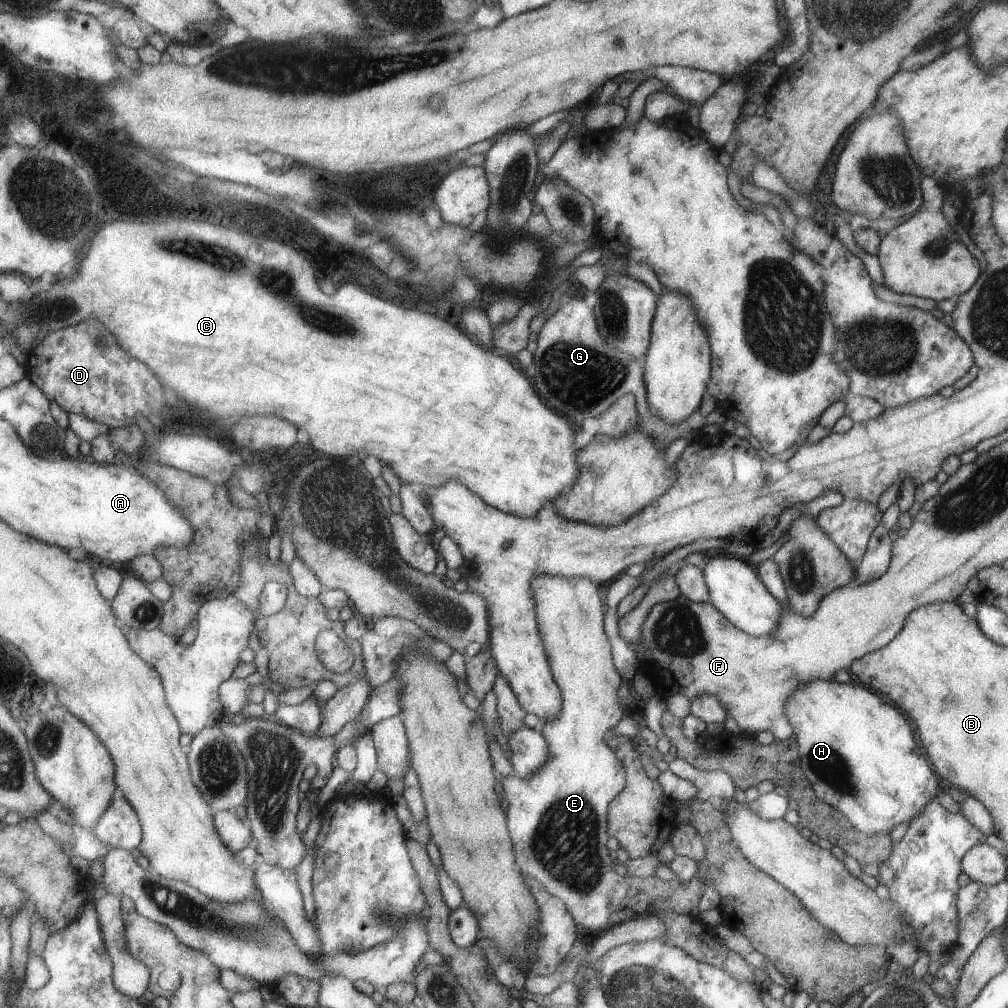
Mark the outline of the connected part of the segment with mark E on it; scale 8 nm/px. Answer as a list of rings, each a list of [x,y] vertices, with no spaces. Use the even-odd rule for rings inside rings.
[[[543,574],[538,575],[537,579],[534,582],[535,590],[535,599],[539,606],[539,623],[542,625],[542,632],[544,640],[547,644],[547,651],[550,654],[552,670],[555,672],[556,680],[560,685],[560,688],[563,690],[563,711],[559,716],[559,719],[550,719],[546,722],[543,733],[548,737],[549,743],[551,744],[552,756],[550,760],[544,765],[544,768],[537,772],[535,775],[532,775],[530,778],[523,779],[517,772],[513,777],[507,778],[503,783],[504,796],[509,802],[509,811],[507,815],[510,820],[510,828],[512,828],[512,838],[516,840],[516,856],[520,856],[518,864],[522,866],[522,870],[528,874],[528,876],[534,876],[538,878],[542,884],[546,885],[546,888],[552,892],[553,895],[556,895],[558,898],[561,898],[568,904],[568,908],[571,909],[572,914],[576,917],[578,924],[586,929],[594,930],[594,932],[604,932],[613,926],[620,925],[628,920],[636,920],[637,918],[642,918],[642,916],[652,916],[655,915],[665,926],[665,936],[661,939],[667,945],[671,947],[678,947],[687,952],[692,958],[695,958],[697,961],[706,963],[707,965],[715,966],[720,970],[729,972],[732,975],[732,978],[738,979],[739,981],[744,981],[747,983],[756,984],[756,986],[761,990],[760,985],[756,983],[756,978],[754,977],[755,967],[749,964],[741,955],[736,951],[726,947],[722,943],[717,942],[715,936],[716,932],[710,926],[706,925],[698,917],[692,915],[681,913],[680,911],[675,911],[674,909],[659,909],[655,901],[657,899],[663,899],[667,901],[671,894],[673,893],[674,886],[672,882],[659,879],[658,877],[652,875],[649,877],[631,877],[628,874],[618,874],[612,872],[612,858],[610,858],[610,852],[606,848],[606,840],[608,840],[608,833],[606,832],[606,812],[609,812],[609,806],[614,800],[615,796],[627,786],[627,771],[624,768],[621,760],[616,756],[616,752],[608,746],[605,742],[605,734],[608,728],[612,728],[614,724],[618,724],[619,720],[622,719],[622,706],[620,706],[620,700],[618,700],[618,688],[620,688],[620,674],[616,672],[614,664],[612,664],[612,650],[610,650],[610,642],[608,642],[608,636],[604,632],[604,612],[602,612],[602,600],[600,600],[600,594],[598,594],[598,588],[592,584],[592,578],[590,577],[565,577],[562,575],[551,575]]]

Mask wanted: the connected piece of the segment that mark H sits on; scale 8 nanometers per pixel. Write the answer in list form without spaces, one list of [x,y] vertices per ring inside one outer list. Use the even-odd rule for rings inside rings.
[[[834,678],[802,683],[786,699],[785,715],[799,746],[802,770],[815,793],[827,805],[843,812],[865,835],[879,835],[901,822],[910,824],[940,794],[940,776],[926,758],[924,748],[916,742],[904,714],[862,683],[838,683]]]

